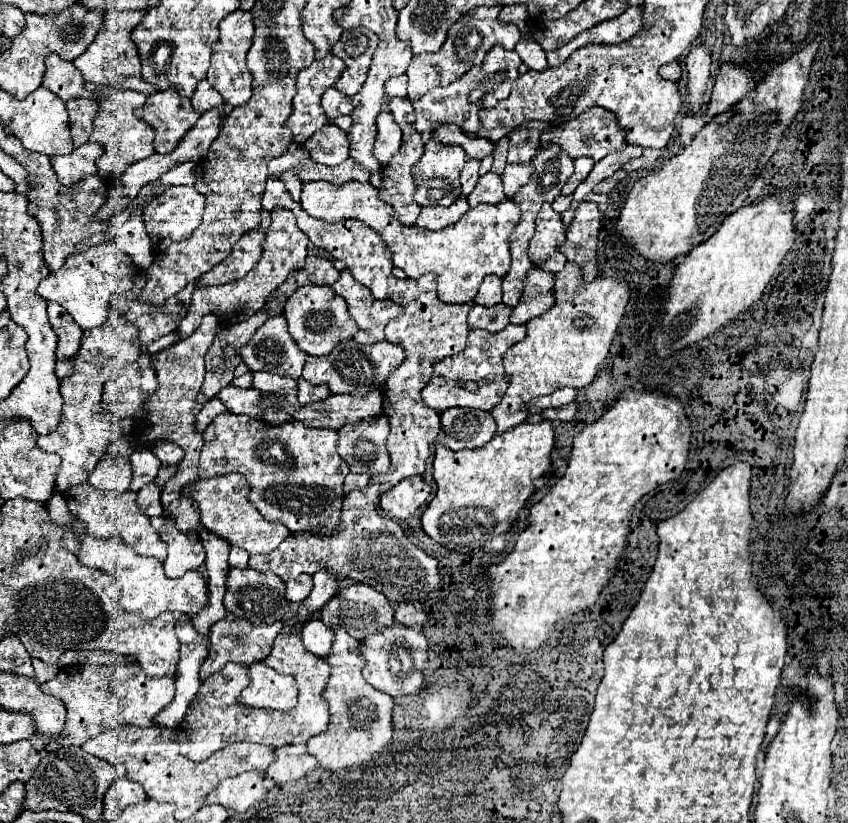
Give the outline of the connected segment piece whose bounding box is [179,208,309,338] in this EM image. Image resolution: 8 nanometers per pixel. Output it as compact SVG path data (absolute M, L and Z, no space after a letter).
M275 208L271 212L271 220L273 220L273 224L271 224L267 238L265 238L265 244L263 244L265 252L251 272L247 272L239 280L233 280L233 282L227 282L227 284L221 284L221 286L207 286L207 288L193 292L189 312L179 324L179 336L181 338L191 336L197 330L201 318L209 312L217 314L223 324L235 324L235 322L247 320L249 316L253 316L257 310L263 308L267 296L287 278L287 274L291 270L297 270L297 268L303 266L305 256L307 256L309 238L303 230L297 228L293 212L287 210L287 208Z

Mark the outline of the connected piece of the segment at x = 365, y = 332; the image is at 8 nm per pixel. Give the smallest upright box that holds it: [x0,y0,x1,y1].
[331,268,403,344]

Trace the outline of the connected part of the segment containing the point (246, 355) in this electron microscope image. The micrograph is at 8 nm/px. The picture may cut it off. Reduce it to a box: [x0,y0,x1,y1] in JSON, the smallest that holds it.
[241,316,307,378]

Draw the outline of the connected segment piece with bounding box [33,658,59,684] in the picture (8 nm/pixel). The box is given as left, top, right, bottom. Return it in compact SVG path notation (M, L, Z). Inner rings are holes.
M33 658L33 668L35 668L35 680L37 680L37 684L49 682L49 680L59 672L59 668L47 666L45 662L41 662L41 660L37 660L37 658Z

